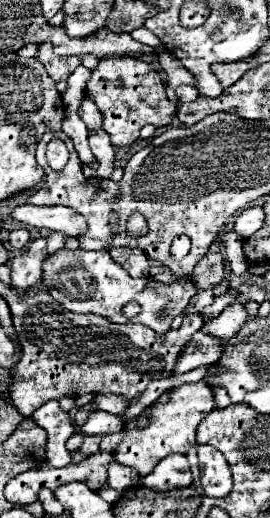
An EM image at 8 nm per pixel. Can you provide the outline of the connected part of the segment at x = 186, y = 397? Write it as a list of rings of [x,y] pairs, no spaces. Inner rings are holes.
[[[196,382],[196,384],[182,384],[180,388],[168,390],[164,392],[150,408],[148,412],[148,426],[140,428],[138,426],[138,418],[130,418],[124,422],[124,430],[126,436],[120,442],[120,446],[114,452],[114,458],[118,464],[122,466],[130,466],[134,470],[138,470],[140,476],[146,476],[154,470],[154,466],[166,458],[172,452],[188,452],[192,446],[196,446],[196,428],[198,424],[218,406],[218,408],[226,408],[230,404],[228,394],[224,392],[224,388],[212,388],[204,382]]]

